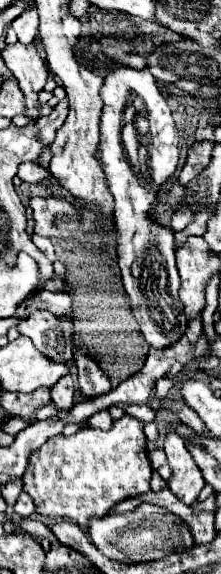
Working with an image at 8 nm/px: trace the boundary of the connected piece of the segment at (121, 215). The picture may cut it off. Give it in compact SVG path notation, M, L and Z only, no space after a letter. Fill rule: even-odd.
M116 70L110 78L104 80L102 92L104 110L100 120L100 160L104 164L104 172L108 178L110 192L114 196L114 216L116 216L116 230L120 234L118 242L118 264L122 270L122 282L130 296L130 304L134 310L134 318L140 324L140 332L144 334L146 342L156 348L170 346L180 338L188 326L184 322L184 306L178 298L180 278L174 262L174 238L172 230L160 228L152 224L146 214L154 202L158 186L172 176L178 164L178 130L172 120L172 112L154 84L154 76L148 70ZM136 116L148 120L148 134L146 140L140 144L144 146L144 160L132 164L128 152L122 144L122 128L128 122L134 122Z

